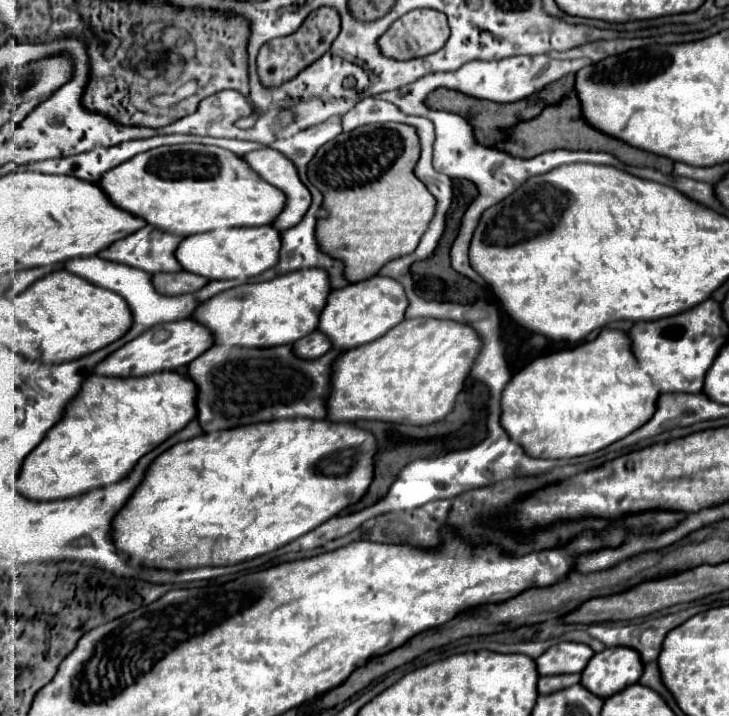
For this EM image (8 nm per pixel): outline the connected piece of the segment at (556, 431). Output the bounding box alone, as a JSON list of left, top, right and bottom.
[500,329,658,459]

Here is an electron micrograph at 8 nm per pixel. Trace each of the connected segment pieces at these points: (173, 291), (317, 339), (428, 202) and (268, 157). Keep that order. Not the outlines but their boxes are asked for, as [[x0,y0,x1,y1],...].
[[152,271,208,295],[292,331,330,359],[306,123,436,281],[244,147,310,231]]

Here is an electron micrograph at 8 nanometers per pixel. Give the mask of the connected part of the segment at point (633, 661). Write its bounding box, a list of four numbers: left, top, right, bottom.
[580,647,644,699]

